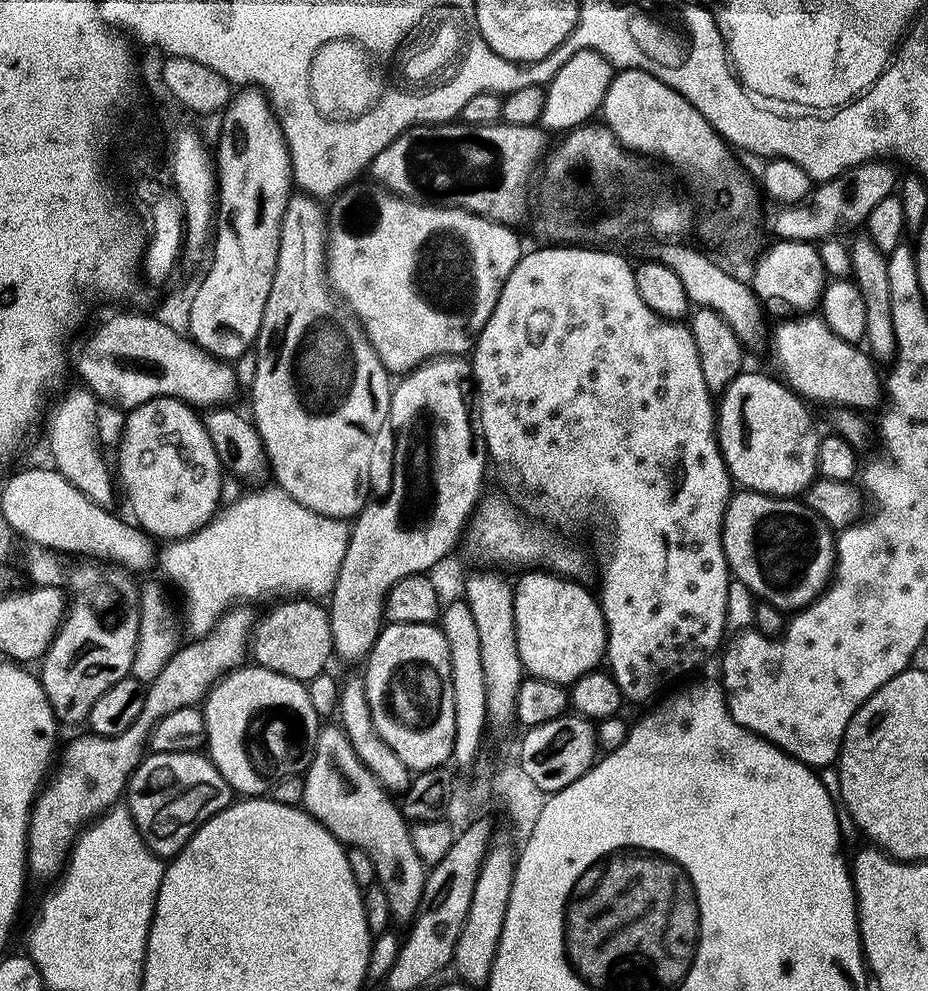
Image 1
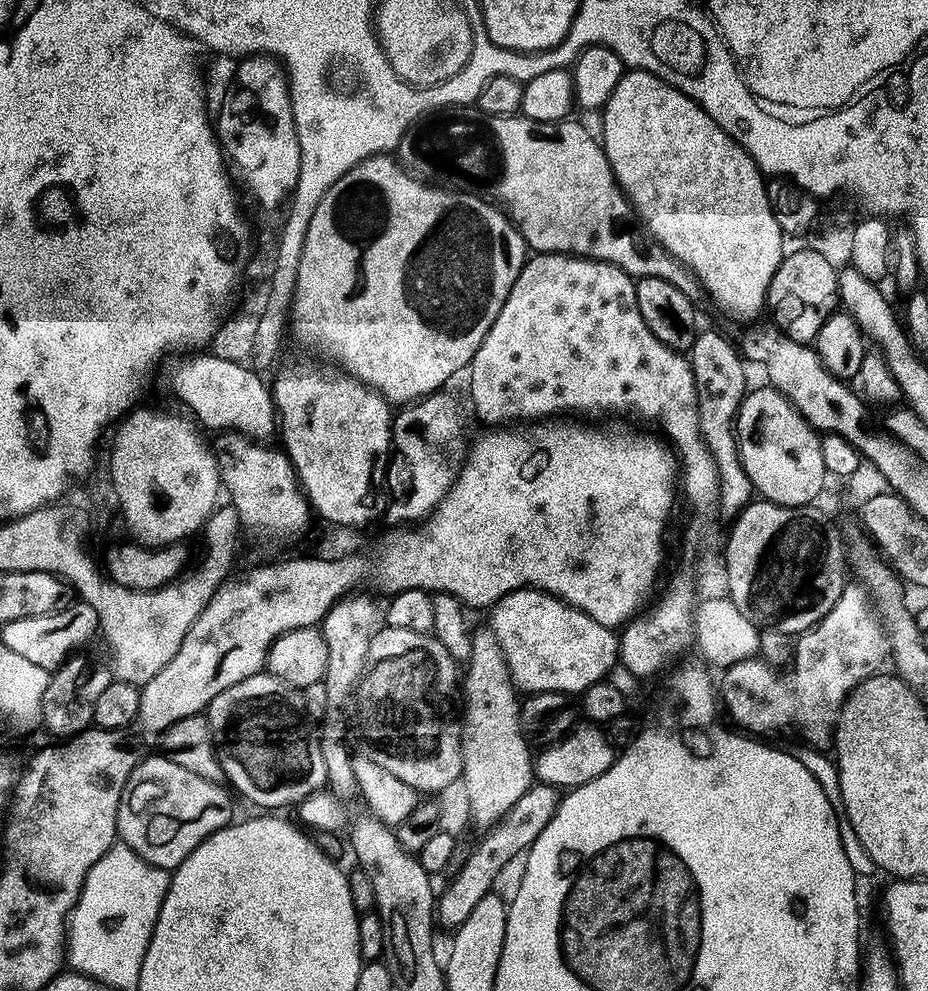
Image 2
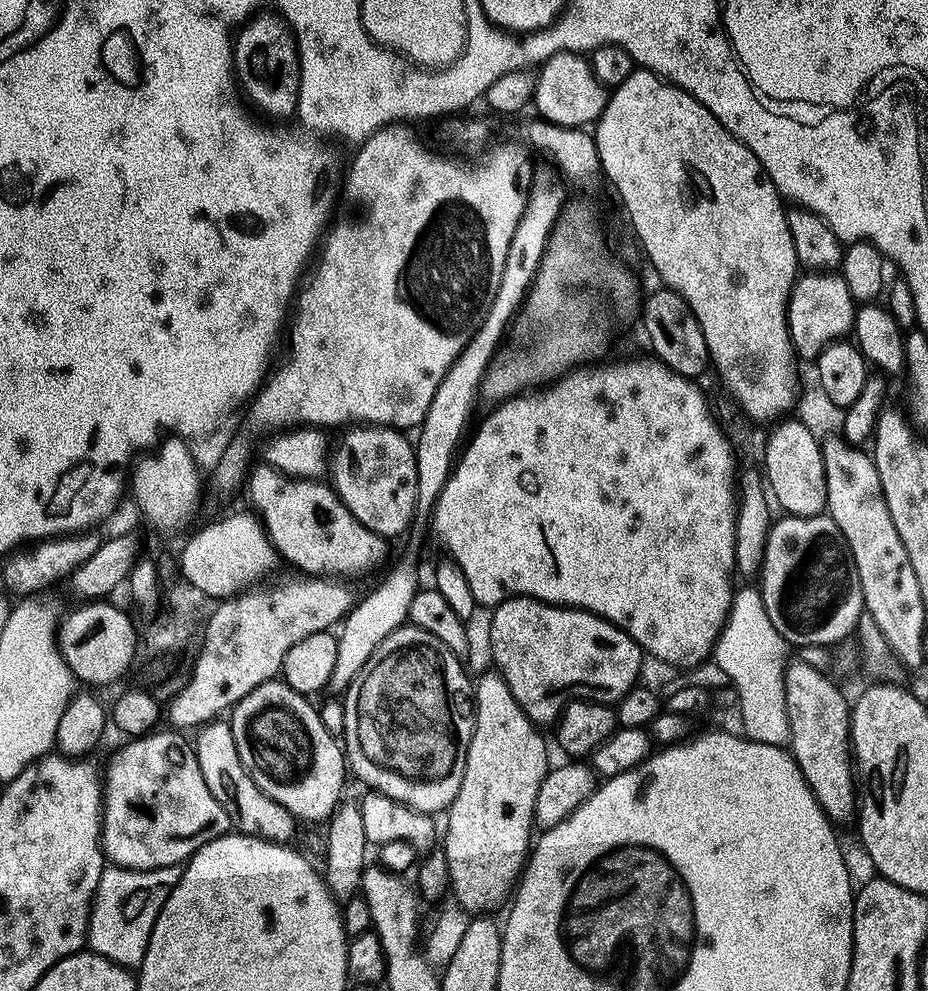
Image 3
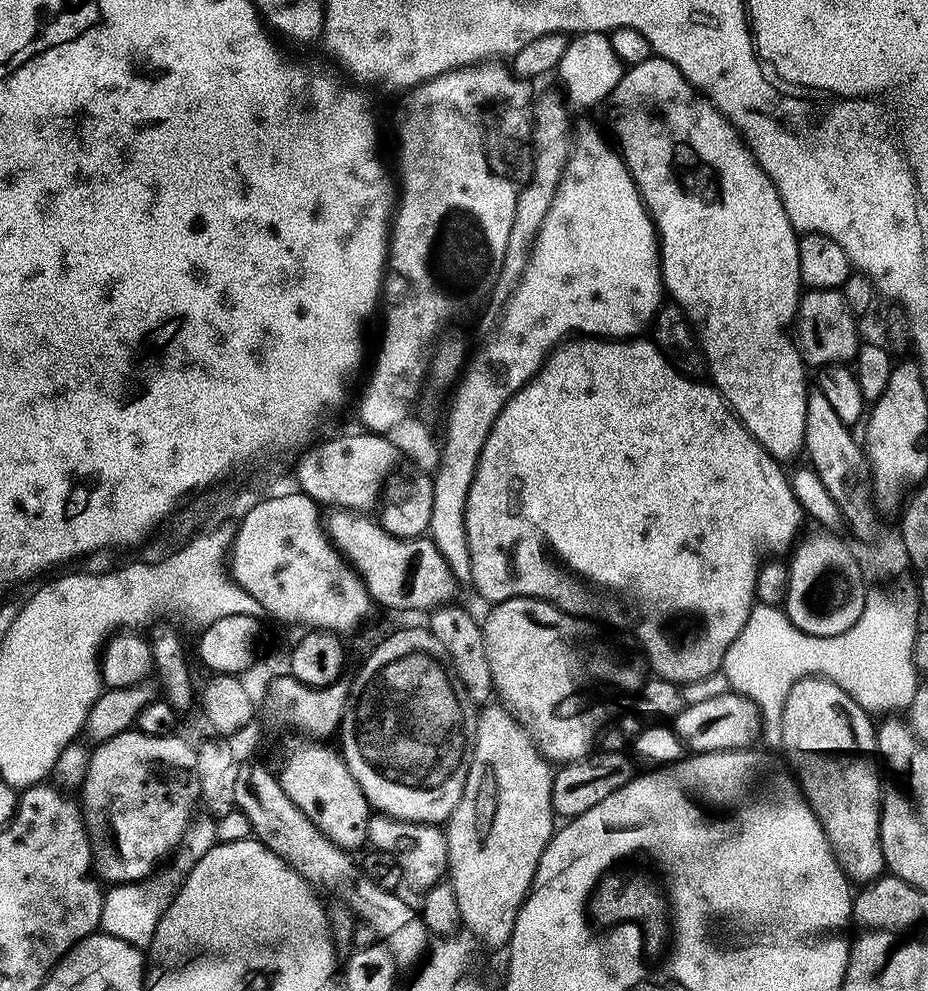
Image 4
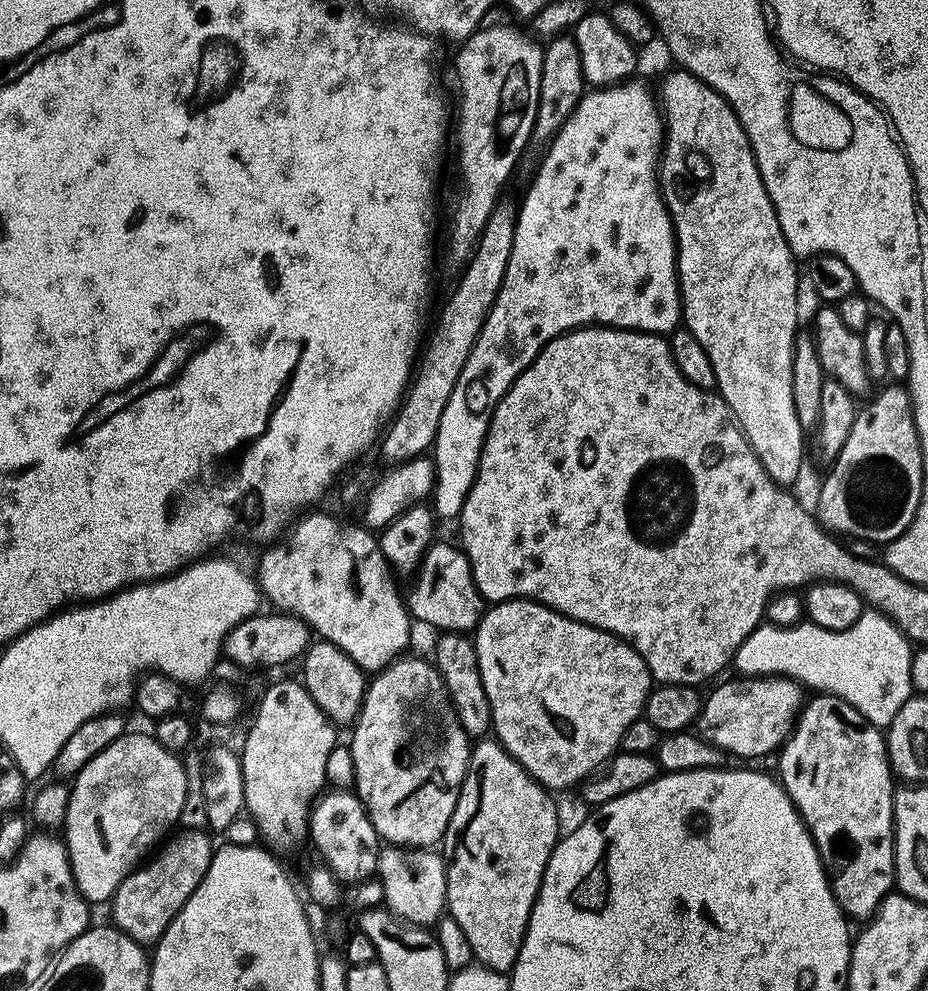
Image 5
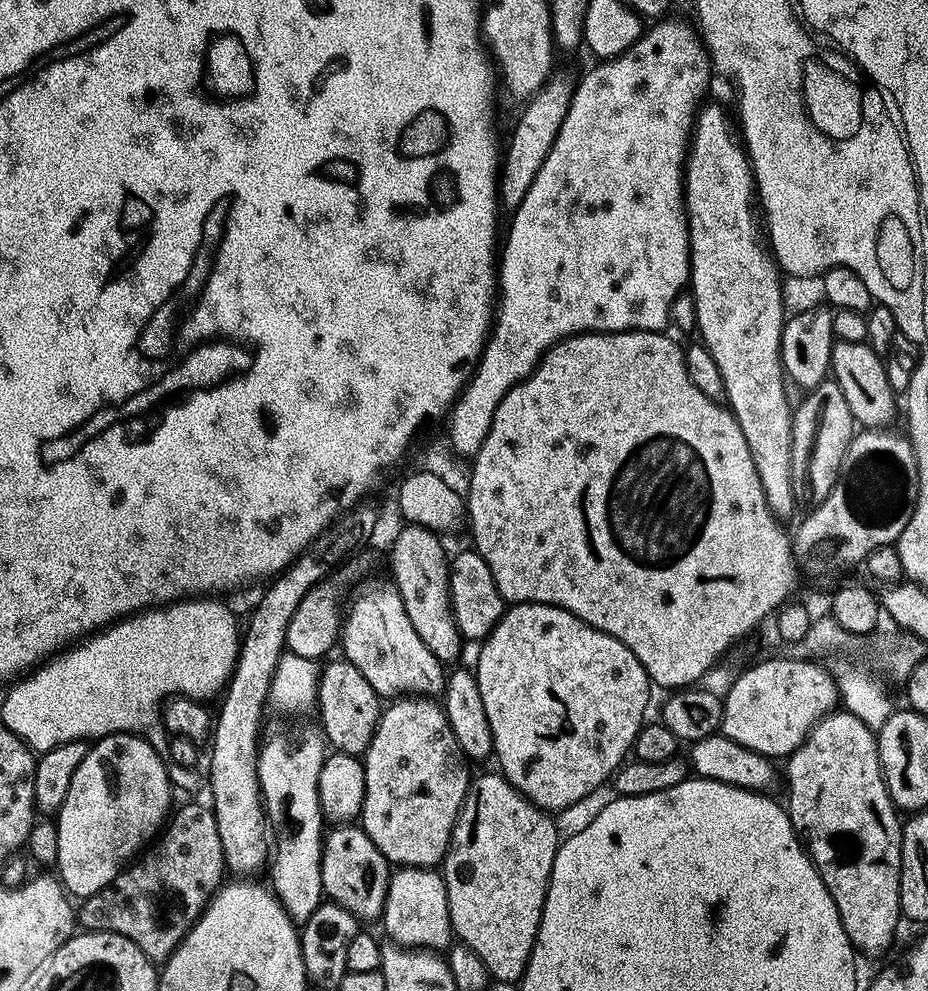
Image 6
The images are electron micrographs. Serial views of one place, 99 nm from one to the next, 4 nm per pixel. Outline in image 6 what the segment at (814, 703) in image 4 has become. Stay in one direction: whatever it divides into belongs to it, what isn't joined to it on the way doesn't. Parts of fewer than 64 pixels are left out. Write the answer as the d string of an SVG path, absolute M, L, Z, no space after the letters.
M833 710L817 722L809 730L808 736L802 741L790 756L788 763L788 800L786 799L786 811L792 819L792 827L797 833L802 834L806 841L806 851L812 858L812 864L818 870L826 890L830 890L830 898L834 898L834 906L838 906L838 914L842 918L842 926L850 938L853 948L857 953L868 956L876 956L884 952L892 944L896 936L896 927L902 924L902 913L900 911L900 863L902 862L902 820L898 815L898 809L888 796L888 787L884 781L884 771L880 765L880 755L876 745L876 732L868 728L866 722L854 713L847 710Z

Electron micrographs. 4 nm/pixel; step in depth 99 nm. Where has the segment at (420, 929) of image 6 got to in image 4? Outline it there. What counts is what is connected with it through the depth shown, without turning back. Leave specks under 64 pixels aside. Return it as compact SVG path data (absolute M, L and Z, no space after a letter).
M372 814L368 817L368 844L377 853L387 854L400 868L402 880L412 888L427 890L445 879L448 871L448 834L434 824L407 824L392 816Z

